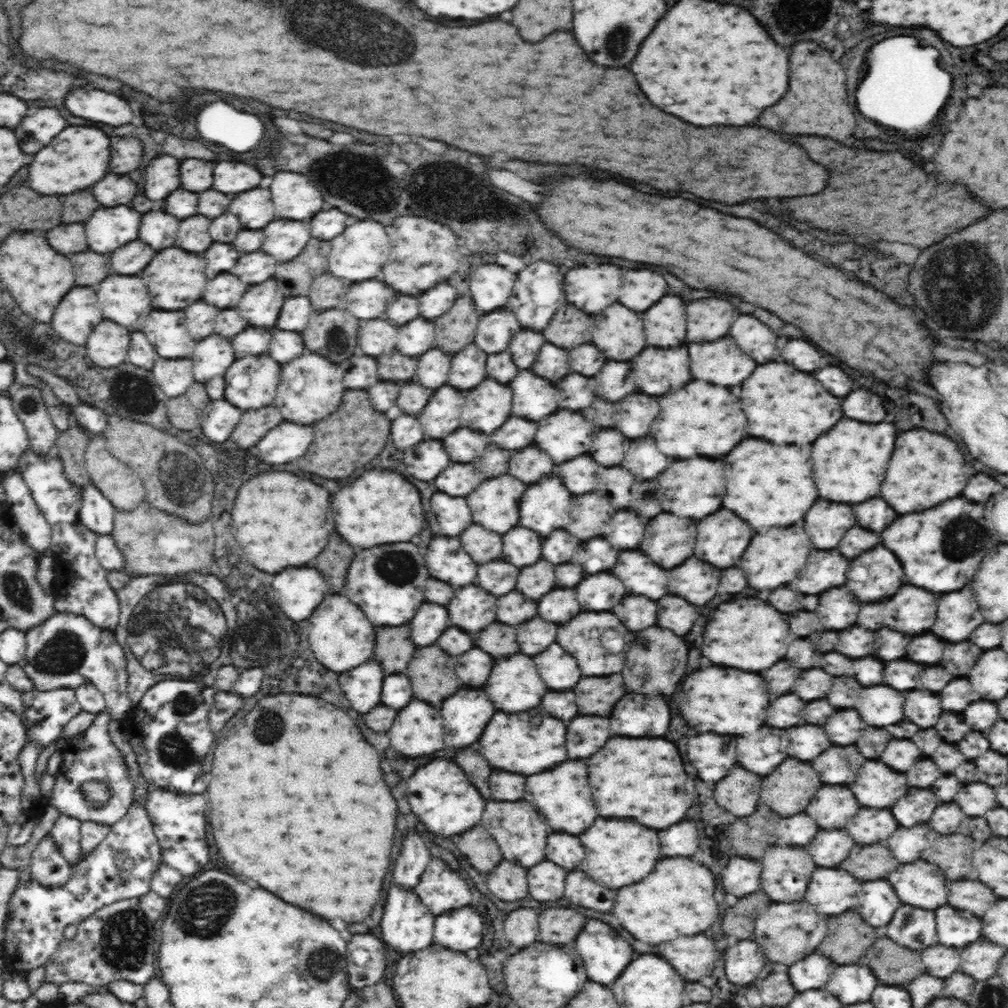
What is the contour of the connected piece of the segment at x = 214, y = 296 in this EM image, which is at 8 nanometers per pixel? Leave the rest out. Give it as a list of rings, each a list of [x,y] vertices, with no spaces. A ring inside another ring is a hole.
[[[218,274],[216,278],[208,280],[206,290],[202,294],[202,300],[208,304],[214,304],[218,308],[234,308],[234,306],[238,306],[246,288],[248,288],[248,284],[244,284],[236,276]]]

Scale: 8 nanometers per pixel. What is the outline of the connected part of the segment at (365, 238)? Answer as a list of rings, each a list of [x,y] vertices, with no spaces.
[[[360,220],[348,226],[340,236],[330,240],[330,258],[328,268],[334,276],[346,278],[352,282],[362,282],[364,278],[376,278],[384,262],[388,262],[388,236],[382,224],[374,220]]]

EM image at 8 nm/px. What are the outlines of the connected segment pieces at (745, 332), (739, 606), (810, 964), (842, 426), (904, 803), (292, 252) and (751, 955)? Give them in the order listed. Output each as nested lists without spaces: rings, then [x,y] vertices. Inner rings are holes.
[[[740,316],[730,328],[730,336],[750,358],[756,358],[758,364],[778,358],[778,336],[754,316]]]
[[[742,598],[724,602],[712,612],[712,618],[704,628],[702,656],[710,658],[712,664],[760,672],[782,660],[792,640],[796,640],[796,636],[788,628],[788,614],[778,612],[758,598]]]
[[[810,954],[810,956],[802,958],[800,962],[792,964],[788,968],[788,974],[790,974],[794,988],[798,992],[804,992],[804,990],[822,988],[832,976],[832,972],[836,970],[836,966],[838,964],[834,964],[832,960],[828,960],[824,956]]]
[[[856,420],[838,422],[828,434],[820,436],[812,446],[814,480],[822,498],[832,502],[858,504],[880,494],[880,486],[894,450],[896,430],[888,422],[862,424]]]
[[[910,788],[908,794],[904,798],[900,798],[894,806],[892,806],[892,814],[896,816],[896,820],[910,828],[918,822],[926,822],[932,818],[934,808],[938,806],[936,796],[926,790],[926,788]]]
[[[274,220],[264,228],[264,236],[266,240],[262,244],[262,250],[272,254],[280,262],[288,262],[304,250],[310,238],[310,230],[306,222]]]
[[[750,940],[737,942],[736,946],[722,952],[722,958],[726,962],[726,976],[730,983],[746,986],[754,982],[766,964],[764,956],[760,946]]]

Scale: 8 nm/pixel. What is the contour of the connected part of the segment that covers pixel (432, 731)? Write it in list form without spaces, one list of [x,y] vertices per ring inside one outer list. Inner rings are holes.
[[[412,700],[400,710],[392,728],[388,730],[394,750],[406,756],[424,756],[444,748],[444,720],[438,710],[426,702]]]

